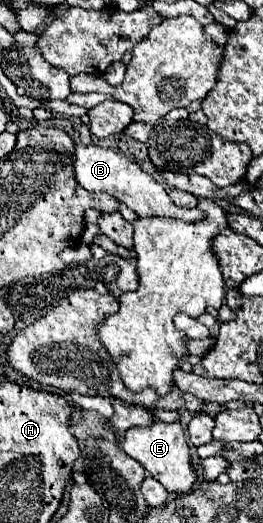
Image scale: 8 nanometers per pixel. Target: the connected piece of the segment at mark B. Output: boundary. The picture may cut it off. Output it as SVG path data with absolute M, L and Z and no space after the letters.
M77 144L75 146L75 178L89 192L105 192L105 194L115 196L119 202L129 206L137 216L165 216L165 218L175 218L183 222L203 220L203 212L199 208L189 210L189 208L175 206L171 198L167 196L163 184L159 184L155 178L143 172L141 166L129 160L125 154L111 150L111 148Z

